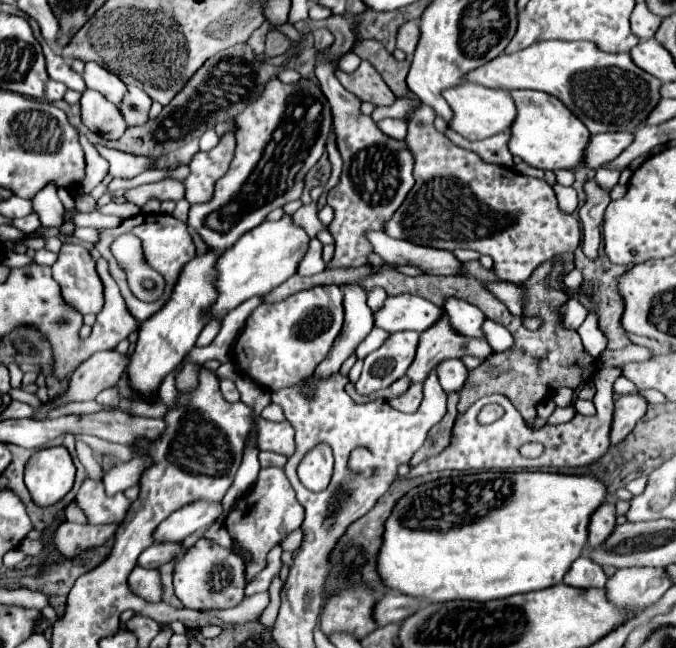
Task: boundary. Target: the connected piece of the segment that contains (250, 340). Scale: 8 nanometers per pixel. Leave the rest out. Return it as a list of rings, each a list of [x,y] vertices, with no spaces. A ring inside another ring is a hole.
[[[316,286],[310,290],[302,290],[278,304],[260,304],[244,322],[236,344],[234,344],[234,362],[240,370],[244,370],[254,382],[268,390],[280,390],[296,384],[298,380],[310,376],[316,366],[322,362],[339,335],[344,315],[338,309],[343,303],[343,290],[339,286]]]

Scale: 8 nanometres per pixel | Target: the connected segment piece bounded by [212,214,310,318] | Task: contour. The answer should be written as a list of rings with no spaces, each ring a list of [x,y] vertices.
[[[284,214],[276,222],[264,220],[260,226],[246,232],[230,250],[226,250],[222,262],[218,262],[222,274],[218,278],[218,300],[212,306],[212,316],[224,318],[228,310],[236,308],[244,300],[252,296],[264,296],[278,284],[294,276],[298,272],[300,260],[308,250],[308,242],[310,236],[294,224],[292,214]]]

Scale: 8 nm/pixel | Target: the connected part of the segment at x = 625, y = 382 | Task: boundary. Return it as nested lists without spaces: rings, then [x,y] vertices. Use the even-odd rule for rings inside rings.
[[[622,375],[615,381],[613,389],[617,396],[637,392],[636,386]]]

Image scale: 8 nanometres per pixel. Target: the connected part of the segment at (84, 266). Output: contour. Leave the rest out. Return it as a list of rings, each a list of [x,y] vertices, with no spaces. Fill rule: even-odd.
[[[64,242],[58,260],[52,266],[52,276],[62,288],[68,304],[74,304],[82,314],[98,314],[102,298],[102,282],[96,274],[96,260],[78,244]]]

